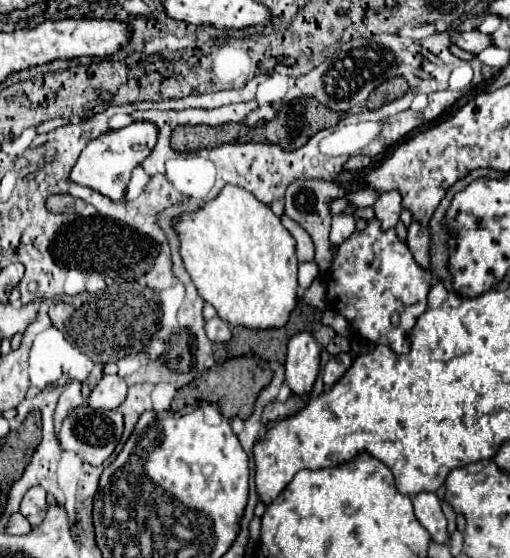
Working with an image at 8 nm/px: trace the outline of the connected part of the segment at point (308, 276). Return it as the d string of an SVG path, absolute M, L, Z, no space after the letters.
M313 261L299 265L299 285L301 285L301 287L307 289L317 275L319 275L319 271L317 271L317 265L315 265Z

